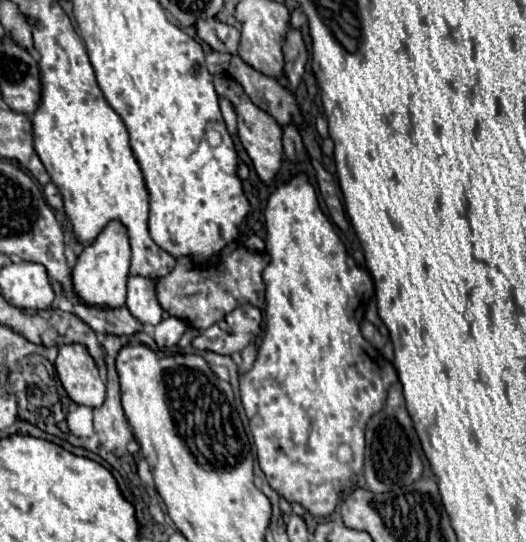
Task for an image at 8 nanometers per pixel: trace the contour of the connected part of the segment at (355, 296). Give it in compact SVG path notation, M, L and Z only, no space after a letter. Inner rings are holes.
M296 176L288 184L280 186L270 196L264 214L266 214L266 232L268 232L266 250L270 254L270 264L264 268L264 274L262 274L264 284L266 284L266 332L264 332L264 338L260 342L254 366L248 372L240 374L240 398L242 398L244 410L246 410L248 420L250 420L250 432L254 436L254 444L256 444L256 450L258 450L258 462L260 462L260 468L262 468L270 488L276 490L290 504L292 502L302 504L312 516L330 516L334 512L334 508L338 506L342 494L350 494L356 488L356 482L358 482L358 476L362 474L362 464L364 464L364 430L366 430L366 424L374 414L378 414L384 408L388 388L398 380L398 376L396 376L394 366L390 362L386 362L386 358L360 332L360 320L364 318L364 308L360 304L360 288L374 288L372 278L366 270L362 270L354 262L354 258L348 256L348 252L346 252L342 240L338 238L338 234L334 232L330 220L318 208L316 192L308 184L306 176ZM342 444L352 448L352 460L350 462L340 462L338 460L338 448Z

